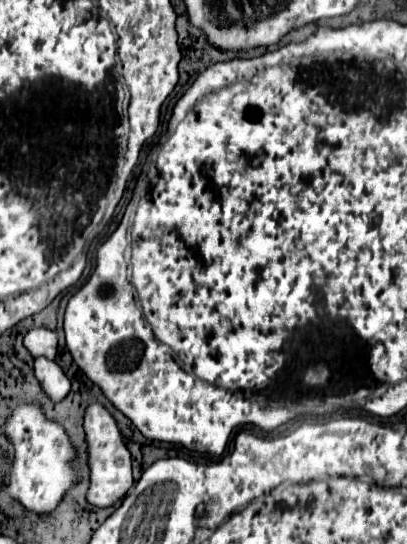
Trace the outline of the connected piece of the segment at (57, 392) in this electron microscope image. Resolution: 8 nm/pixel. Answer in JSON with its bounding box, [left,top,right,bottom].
[34,358,70,402]

